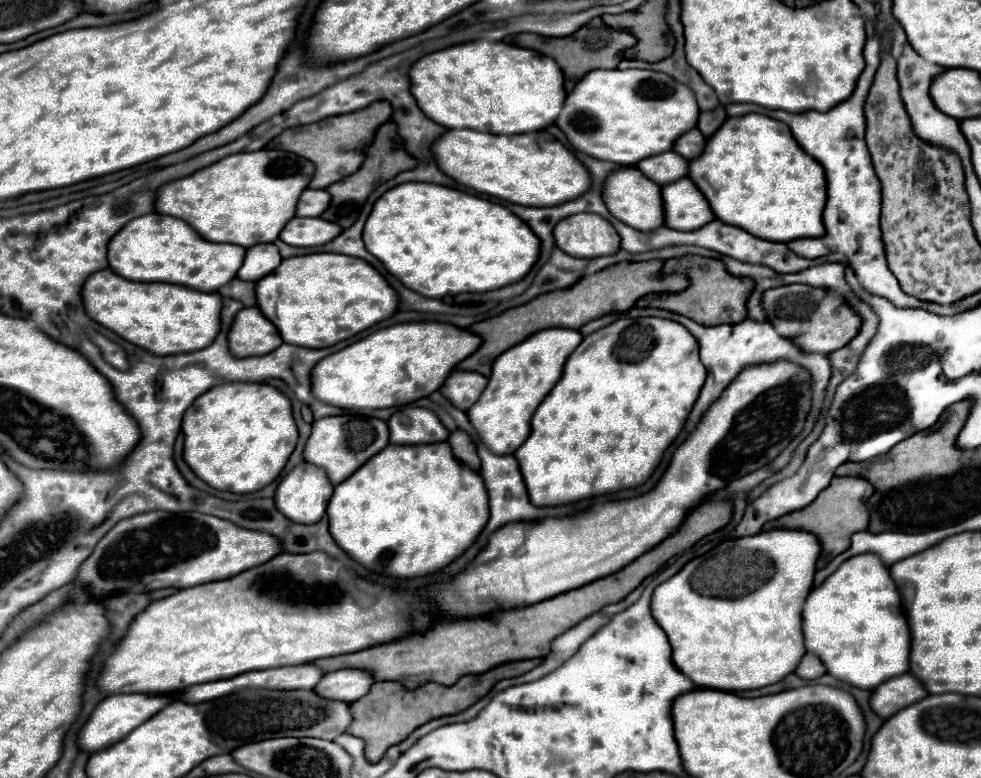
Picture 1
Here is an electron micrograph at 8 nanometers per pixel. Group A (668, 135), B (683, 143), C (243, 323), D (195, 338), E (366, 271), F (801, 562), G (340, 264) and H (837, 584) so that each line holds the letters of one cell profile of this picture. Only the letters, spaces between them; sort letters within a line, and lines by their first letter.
A
B
C
D
E G
F
H

